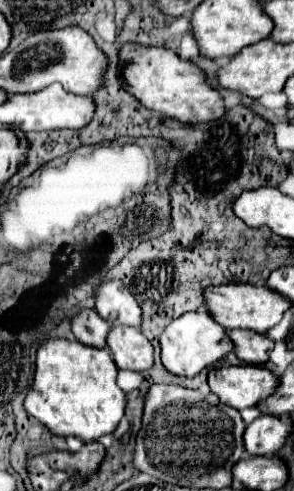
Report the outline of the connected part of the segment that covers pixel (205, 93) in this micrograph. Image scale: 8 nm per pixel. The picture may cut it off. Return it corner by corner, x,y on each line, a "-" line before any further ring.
123,45
121,59
123,85
145,107
161,111
183,123
209,123
221,119
227,113
221,93
209,85
205,71
199,69
193,61
181,59
175,51
167,47

